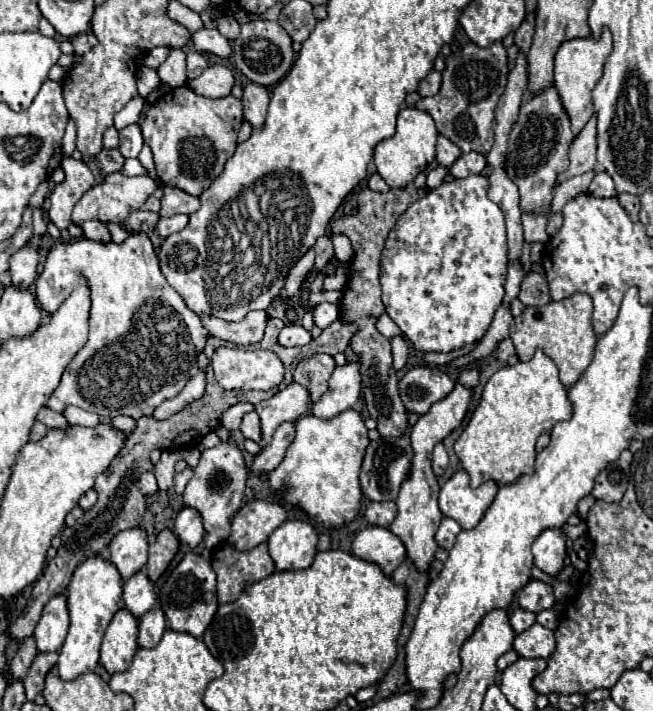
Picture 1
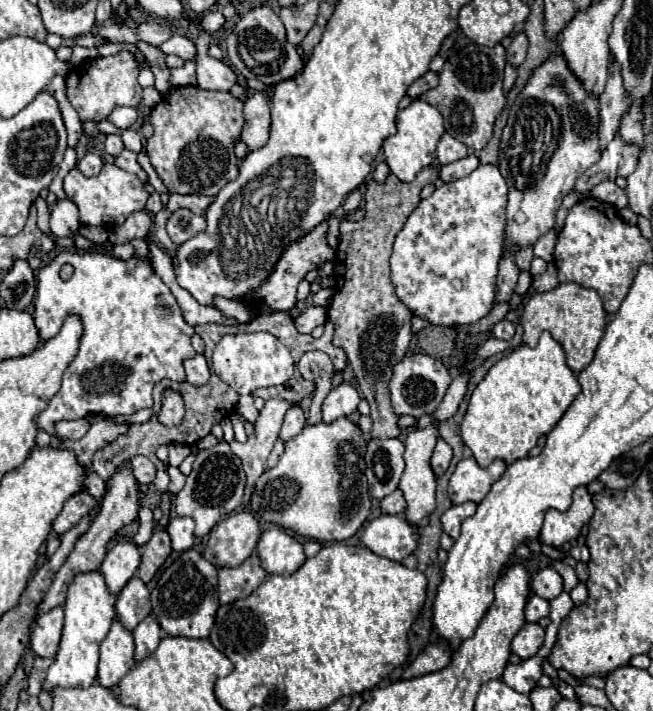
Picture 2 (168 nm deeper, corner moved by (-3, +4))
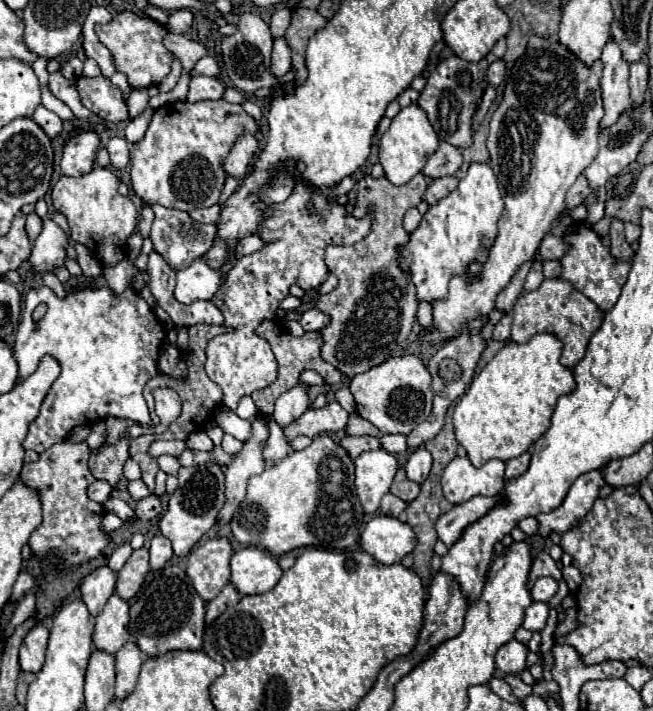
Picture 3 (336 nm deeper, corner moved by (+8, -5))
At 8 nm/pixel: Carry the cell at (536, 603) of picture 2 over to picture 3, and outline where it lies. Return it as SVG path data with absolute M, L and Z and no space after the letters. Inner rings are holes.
M531 603L525 611L523 627L527 631L541 631L545 627L547 615L549 615L549 605L547 603Z

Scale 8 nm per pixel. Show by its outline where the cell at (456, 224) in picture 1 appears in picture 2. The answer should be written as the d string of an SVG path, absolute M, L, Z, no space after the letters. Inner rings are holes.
M486 164L478 166L466 178L436 188L434 194L422 200L418 208L410 214L406 226L396 236L390 266L396 294L416 316L426 316L436 326L452 326L474 324L492 310L494 282L504 244L506 202L508 202L506 180L502 178L498 166ZM456 280L462 282L462 290L456 290L454 286Z

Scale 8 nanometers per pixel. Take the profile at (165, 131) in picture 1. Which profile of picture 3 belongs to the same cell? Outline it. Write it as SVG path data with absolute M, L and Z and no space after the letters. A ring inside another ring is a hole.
M175 101L159 107L149 123L149 129L141 141L137 141L131 149L131 185L133 191L149 205L159 203L169 209L191 211L197 207L211 207L219 201L225 183L225 169L223 161L229 155L237 135L255 133L257 123L249 117L241 105L219 101Z

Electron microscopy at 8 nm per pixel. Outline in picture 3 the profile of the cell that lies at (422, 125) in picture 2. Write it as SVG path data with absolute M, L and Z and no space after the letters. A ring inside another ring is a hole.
M419 105L403 107L391 121L391 127L381 135L379 141L379 163L385 169L385 177L393 185L405 185L413 175L421 173L425 167L425 161L437 151L439 139L433 131L425 111Z

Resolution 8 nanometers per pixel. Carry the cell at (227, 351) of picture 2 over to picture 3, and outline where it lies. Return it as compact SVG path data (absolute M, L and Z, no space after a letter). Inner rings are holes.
M299 183L285 203L267 209L259 231L259 237L267 241L267 245L251 255L241 257L227 273L227 279L217 295L211 299L223 311L225 325L235 329L233 333L217 335L209 341L205 361L209 379L223 389L223 403L227 409L235 411L241 397L265 389L277 379L277 361L271 345L257 337L255 329L267 317L275 317L279 303L289 295L291 285L299 285L307 291L319 287L325 281L329 273L325 269L327 245L353 245L369 233L369 227L371 215L355 219L353 215L345 213L343 205L329 203L325 195L313 191L305 183ZM247 309L257 309L257 313L249 315Z

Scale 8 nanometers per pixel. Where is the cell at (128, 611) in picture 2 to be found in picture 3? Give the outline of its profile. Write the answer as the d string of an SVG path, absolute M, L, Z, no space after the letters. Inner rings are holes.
M117 593L109 597L103 611L95 617L95 633L93 633L93 645L107 653L117 653L125 643L129 641L129 605L123 601Z

